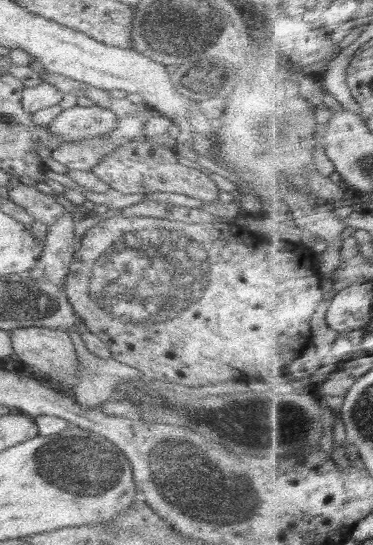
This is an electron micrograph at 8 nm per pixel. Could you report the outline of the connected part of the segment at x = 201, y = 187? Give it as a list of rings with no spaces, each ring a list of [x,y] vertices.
[[[132,140],[119,145],[113,152],[106,155],[91,170],[91,173],[102,179],[111,189],[116,189],[124,195],[176,193],[200,200],[206,205],[217,202],[220,192],[209,175],[198,169],[184,167],[177,159],[176,153],[167,147],[154,145],[149,141]]]

